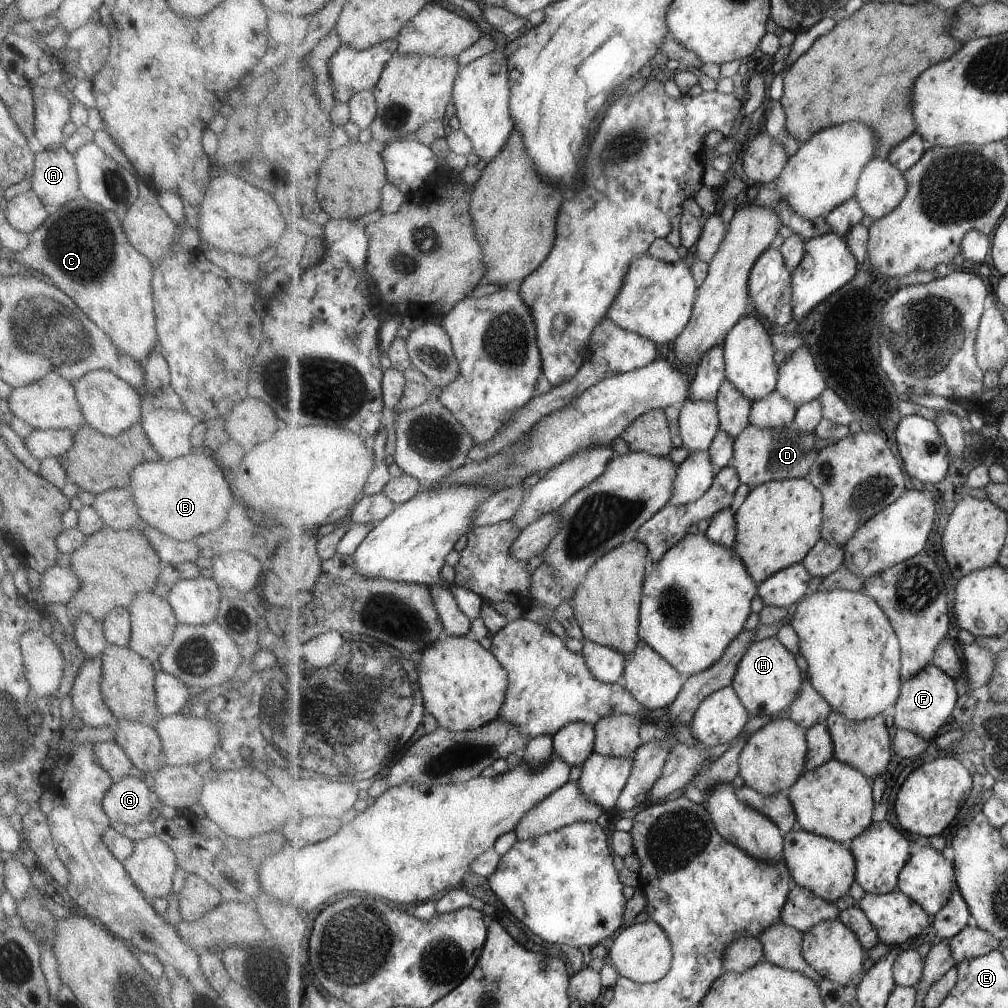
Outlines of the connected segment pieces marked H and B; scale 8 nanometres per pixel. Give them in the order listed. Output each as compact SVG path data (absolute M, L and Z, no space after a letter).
M769 637L749 645L732 684L752 716L773 716L773 720L788 718L786 710L797 700L802 686L803 675L797 658L777 637Z
M198 449L172 458L138 464L129 473L128 491L132 494L139 524L175 540L191 540L223 524L233 504L231 490L221 468L210 453Z

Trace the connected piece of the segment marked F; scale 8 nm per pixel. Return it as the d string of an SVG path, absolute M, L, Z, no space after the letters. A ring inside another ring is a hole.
M932 662L921 672L902 682L902 694L895 705L895 725L898 729L916 732L928 741L940 741L942 733L947 730L946 724L952 722L949 718L959 702L957 698L959 692L955 686L955 678Z

